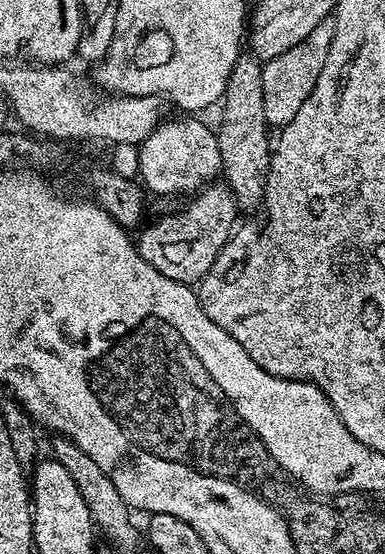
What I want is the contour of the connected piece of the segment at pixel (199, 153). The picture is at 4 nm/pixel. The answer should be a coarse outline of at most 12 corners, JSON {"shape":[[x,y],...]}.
{"shape":[[164,119],[138,145],[160,198],[197,193],[223,167],[216,129]]}

